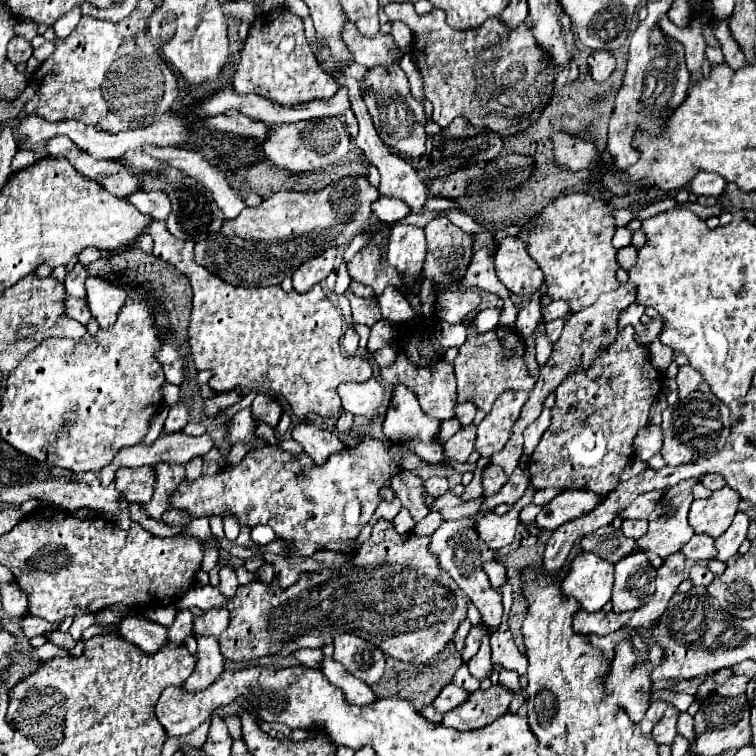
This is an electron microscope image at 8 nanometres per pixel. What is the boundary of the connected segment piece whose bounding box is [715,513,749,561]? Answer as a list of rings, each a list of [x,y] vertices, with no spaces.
[[[737,513],[733,523],[731,523],[731,527],[719,539],[715,539],[715,547],[717,547],[715,559],[727,561],[729,557],[733,557],[737,553],[737,547],[745,541],[747,527],[749,527],[747,515],[745,513]]]

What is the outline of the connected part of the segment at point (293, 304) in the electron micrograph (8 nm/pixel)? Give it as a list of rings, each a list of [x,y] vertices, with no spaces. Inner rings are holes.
[[[153,221],[149,225],[149,233],[155,239],[153,255],[173,263],[181,273],[185,273],[193,285],[193,315],[189,323],[189,343],[193,349],[193,359],[197,369],[209,369],[215,373],[215,377],[209,381],[209,385],[219,391],[227,393],[235,387],[247,387],[259,393],[279,393],[295,413],[297,419],[305,419],[307,413],[317,413],[321,417],[339,417],[342,402],[337,395],[337,385],[343,381],[367,381],[373,375],[373,369],[367,359],[361,357],[349,357],[343,351],[341,341],[329,341],[329,339],[341,339],[343,335],[343,317],[339,309],[327,299],[321,285],[315,285],[309,293],[295,293],[295,291],[283,291],[279,285],[273,287],[259,287],[259,289],[245,289],[245,287],[233,287],[225,281],[221,281],[217,275],[205,271],[193,261],[193,241],[183,241],[173,237],[165,221]]]

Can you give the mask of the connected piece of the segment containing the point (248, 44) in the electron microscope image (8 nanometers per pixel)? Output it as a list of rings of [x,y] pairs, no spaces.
[[[281,7],[263,13],[253,21],[241,49],[241,61],[233,73],[233,89],[237,93],[265,95],[281,105],[295,105],[301,101],[333,97],[339,85],[317,63],[313,49],[305,39],[301,17]]]

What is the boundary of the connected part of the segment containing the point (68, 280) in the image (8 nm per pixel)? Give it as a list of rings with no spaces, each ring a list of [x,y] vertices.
[[[77,263],[65,275],[65,293],[73,297],[85,297],[85,277],[87,277],[87,269],[81,263]]]

